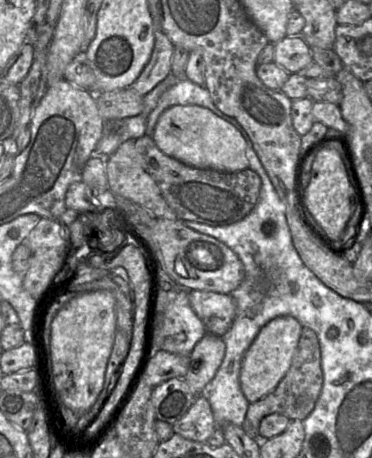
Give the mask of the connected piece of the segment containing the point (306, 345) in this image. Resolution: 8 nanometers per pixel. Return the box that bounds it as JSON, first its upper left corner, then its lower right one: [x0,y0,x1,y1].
[241,327,323,440]

